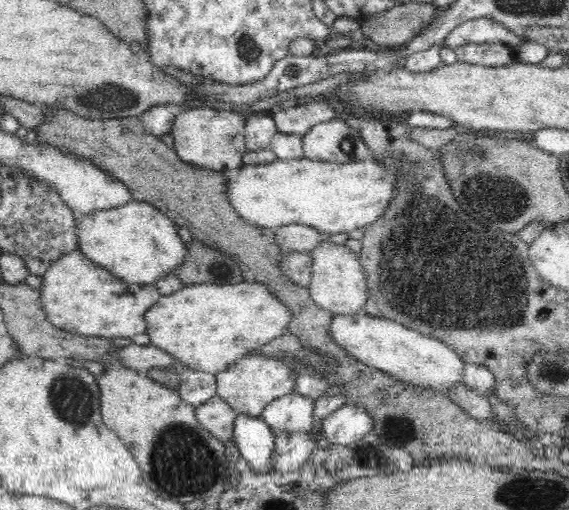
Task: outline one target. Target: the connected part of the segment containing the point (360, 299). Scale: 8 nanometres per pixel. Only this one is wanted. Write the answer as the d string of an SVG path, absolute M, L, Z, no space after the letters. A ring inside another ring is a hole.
M330 240L320 241L311 250L312 276L309 284L312 299L332 311L332 314L354 314L363 309L367 299L367 280L364 263L360 261L360 253L350 250L346 244L336 244Z

